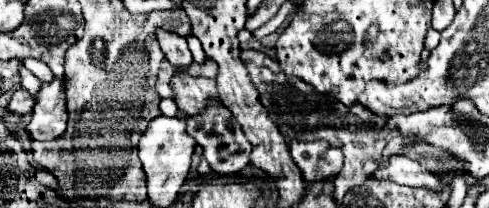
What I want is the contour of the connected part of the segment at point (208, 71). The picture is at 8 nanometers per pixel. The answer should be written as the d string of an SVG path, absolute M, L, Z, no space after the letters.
M206 58L204 64L198 64L198 68L194 68L196 62L192 62L188 68L180 70L176 68L176 72L190 72L190 76L208 76L208 78L216 78L218 76L218 64L214 64L214 60Z

